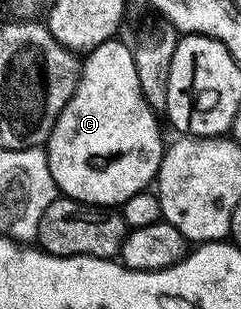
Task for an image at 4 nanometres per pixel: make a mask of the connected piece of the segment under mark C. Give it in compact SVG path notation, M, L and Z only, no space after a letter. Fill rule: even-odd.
M112 39L101 43L82 58L79 82L65 103L65 111L57 119L49 135L45 152L49 171L53 171L55 188L72 201L100 207L122 207L129 195L137 195L148 188L147 185L159 175L159 164L163 158L165 140L159 134L156 110L145 99L141 82L137 80L137 63L133 63L133 51L128 42Z

